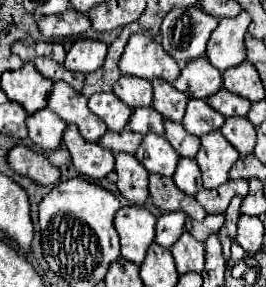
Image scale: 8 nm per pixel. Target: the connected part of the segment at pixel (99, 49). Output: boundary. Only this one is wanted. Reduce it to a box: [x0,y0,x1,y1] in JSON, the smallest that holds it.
[64,38,106,74]

